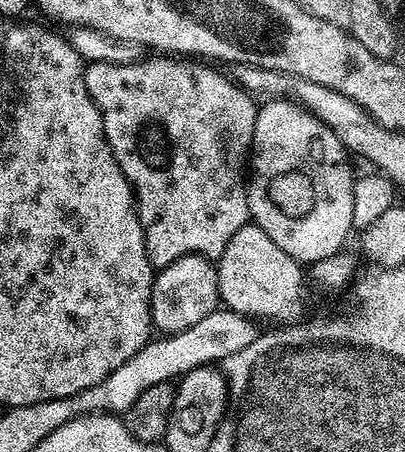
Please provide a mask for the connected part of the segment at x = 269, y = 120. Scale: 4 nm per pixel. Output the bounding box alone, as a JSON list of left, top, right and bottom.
[246,99,356,263]

